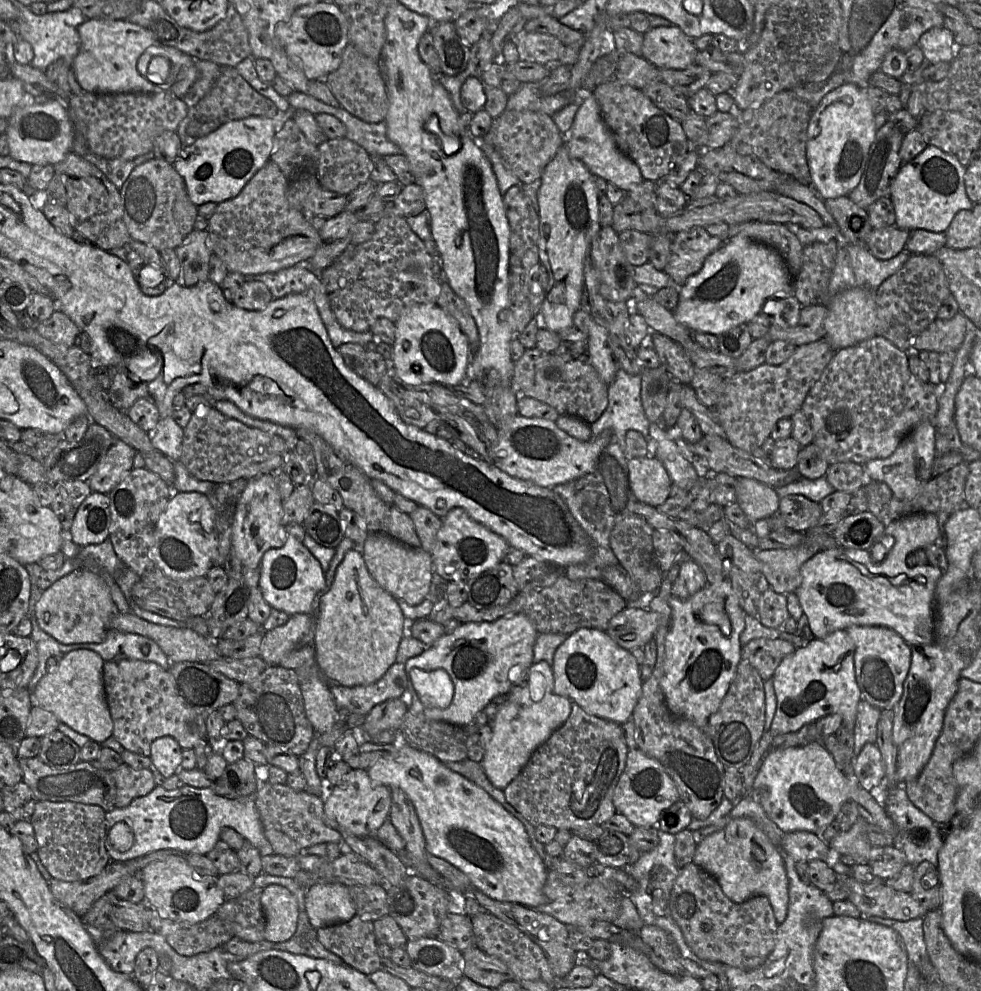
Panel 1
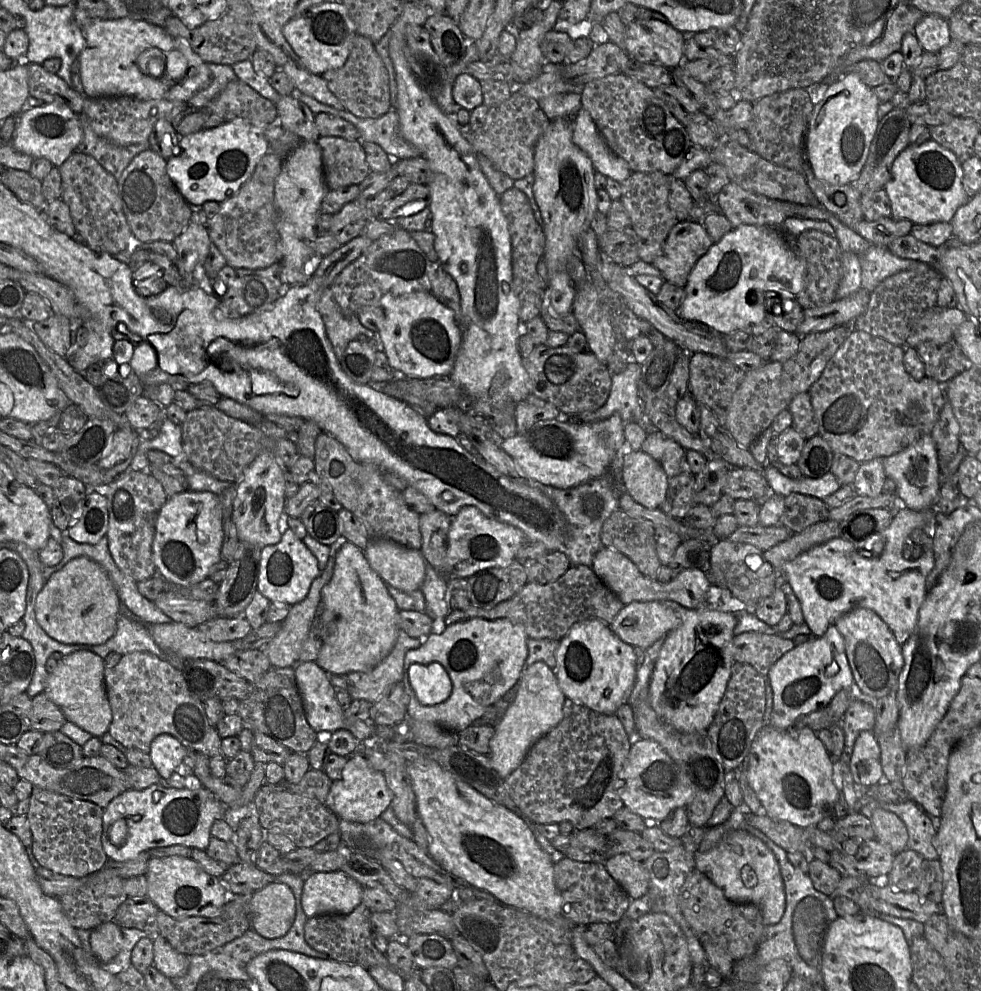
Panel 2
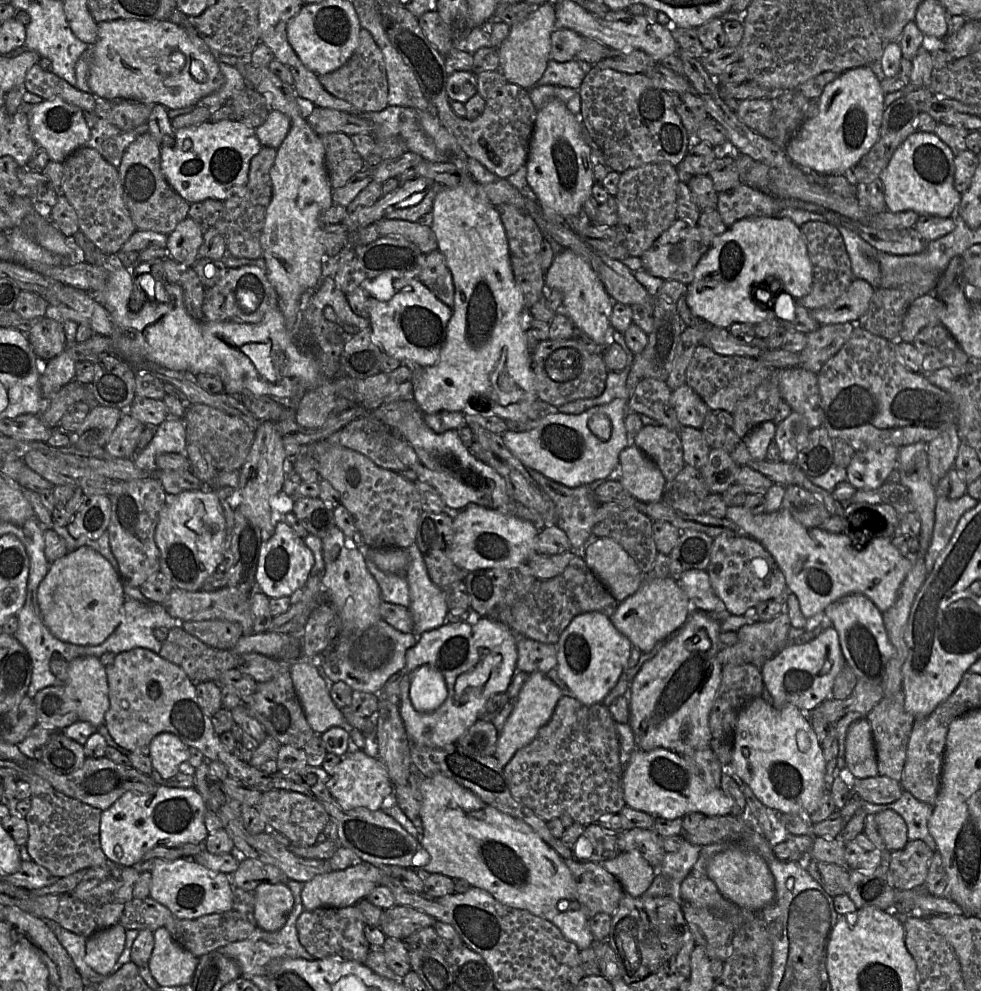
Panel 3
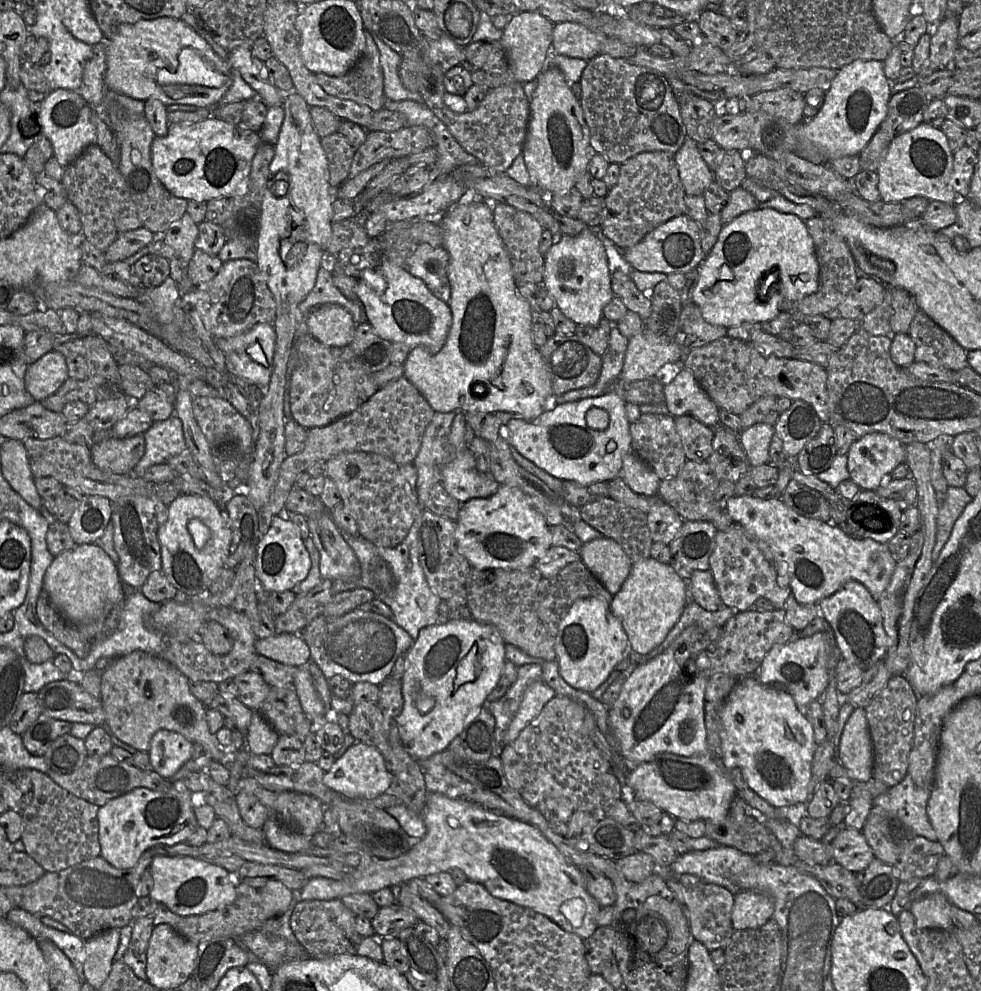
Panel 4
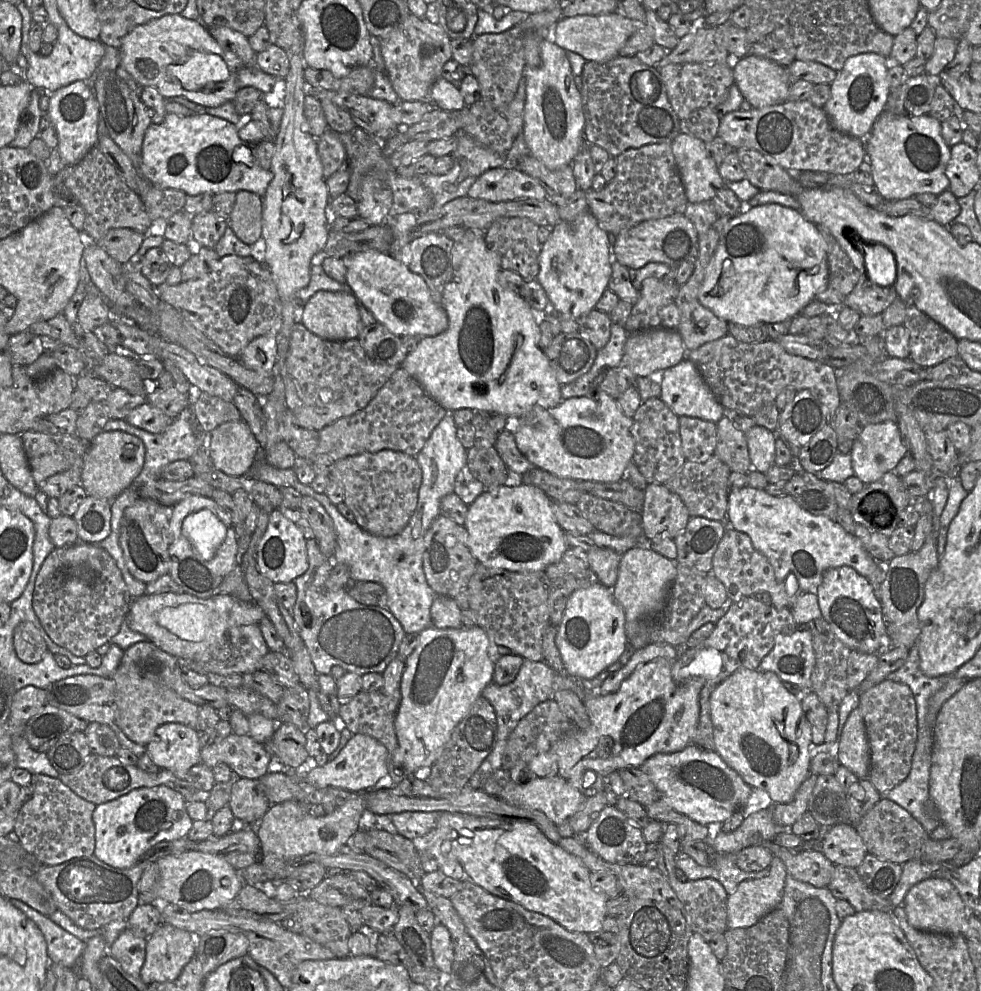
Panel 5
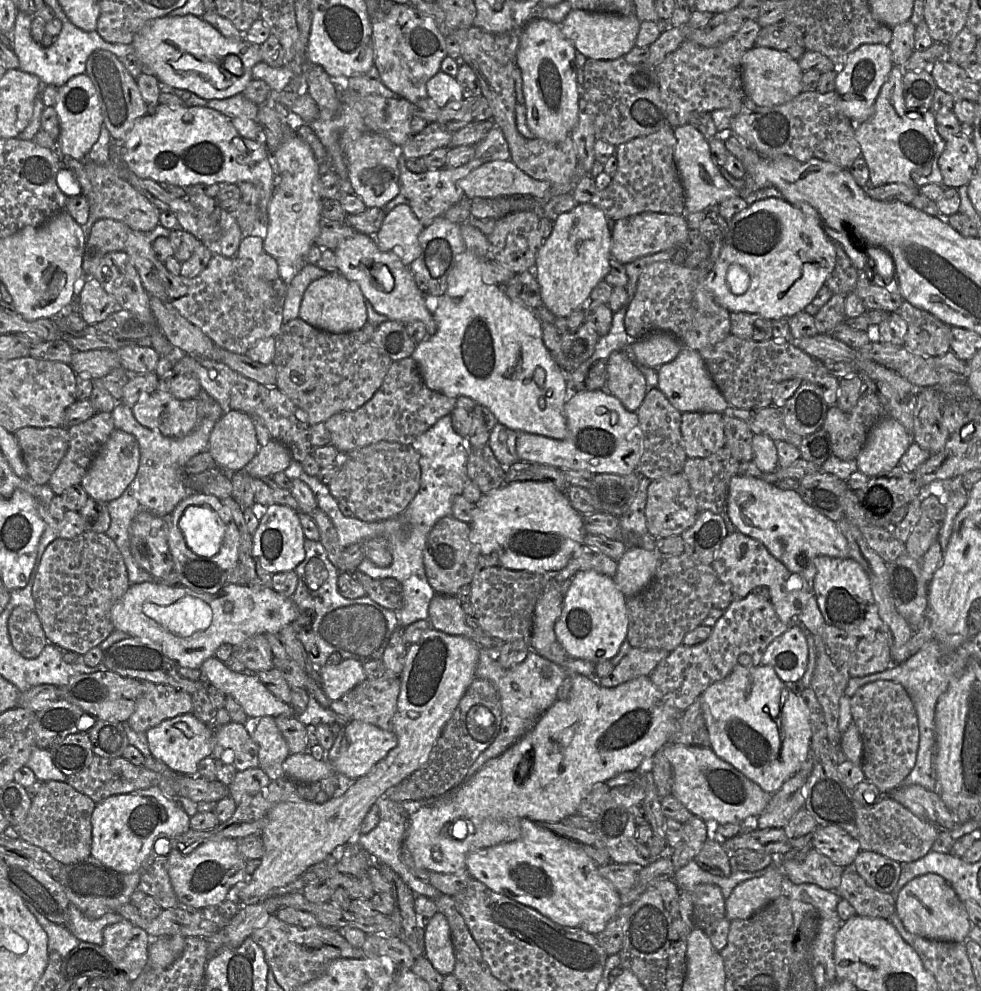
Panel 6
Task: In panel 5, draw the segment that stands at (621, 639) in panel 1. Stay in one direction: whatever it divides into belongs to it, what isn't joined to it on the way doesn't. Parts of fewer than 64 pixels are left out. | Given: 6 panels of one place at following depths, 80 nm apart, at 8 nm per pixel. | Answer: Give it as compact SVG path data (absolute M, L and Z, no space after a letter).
M646 544L630 548L620 557L618 578L612 589L616 602L623 608L626 618L627 642L635 649L644 647L648 637L643 619L652 611L663 608L668 590L677 576L677 564Z

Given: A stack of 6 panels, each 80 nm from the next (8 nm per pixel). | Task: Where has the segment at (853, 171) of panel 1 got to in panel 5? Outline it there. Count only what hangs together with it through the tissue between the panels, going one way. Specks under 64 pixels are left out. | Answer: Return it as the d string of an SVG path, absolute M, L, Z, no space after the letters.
M876 53L857 54L845 61L831 83L830 97L823 107L834 128L861 140L868 136L889 99L888 68L889 58Z

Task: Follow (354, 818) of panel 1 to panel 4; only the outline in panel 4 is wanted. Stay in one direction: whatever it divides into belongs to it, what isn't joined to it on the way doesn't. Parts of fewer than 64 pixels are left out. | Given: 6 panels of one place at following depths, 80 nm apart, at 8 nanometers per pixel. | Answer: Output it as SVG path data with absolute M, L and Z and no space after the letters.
M356 741L324 773L323 783L346 799L369 800L386 793L391 786L391 778L380 751L372 745Z

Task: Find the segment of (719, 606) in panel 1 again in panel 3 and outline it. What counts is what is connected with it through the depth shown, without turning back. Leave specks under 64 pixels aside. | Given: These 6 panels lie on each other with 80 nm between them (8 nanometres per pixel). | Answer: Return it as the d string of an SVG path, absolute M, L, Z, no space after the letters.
M696 609L690 612L685 624L659 652L643 664L629 690L629 725L634 734L636 748L643 751L664 748L679 755L688 755L710 746L709 717L723 669L718 659L721 632L720 623L716 619L707 612Z

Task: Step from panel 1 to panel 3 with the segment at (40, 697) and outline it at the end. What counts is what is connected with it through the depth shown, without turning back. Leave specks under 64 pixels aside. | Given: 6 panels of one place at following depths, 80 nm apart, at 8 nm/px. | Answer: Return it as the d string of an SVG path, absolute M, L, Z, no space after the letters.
M82 656L69 662L68 676L62 683L67 695L75 703L79 721L88 722L95 728L104 724L105 714L110 707L106 668L94 656Z

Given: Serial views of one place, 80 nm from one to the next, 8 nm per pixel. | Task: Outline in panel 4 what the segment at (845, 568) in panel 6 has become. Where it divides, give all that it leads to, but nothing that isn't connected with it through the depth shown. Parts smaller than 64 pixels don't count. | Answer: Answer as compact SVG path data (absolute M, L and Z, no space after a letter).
M848 581L835 593L820 600L819 605L823 618L834 631L841 660L852 662L864 671L885 660L889 636L884 629L882 611L877 599L862 583Z

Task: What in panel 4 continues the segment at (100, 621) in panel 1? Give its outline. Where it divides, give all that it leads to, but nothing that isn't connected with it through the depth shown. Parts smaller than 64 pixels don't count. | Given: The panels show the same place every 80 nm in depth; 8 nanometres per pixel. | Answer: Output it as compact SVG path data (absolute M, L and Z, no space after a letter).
M80 544L54 557L43 580L43 591L52 606L72 624L82 624L103 618L116 604L126 599L126 588L117 567L107 553L95 544Z

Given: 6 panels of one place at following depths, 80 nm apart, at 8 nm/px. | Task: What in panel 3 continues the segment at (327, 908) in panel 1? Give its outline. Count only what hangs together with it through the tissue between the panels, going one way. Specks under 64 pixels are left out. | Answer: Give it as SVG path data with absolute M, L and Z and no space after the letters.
M357 862L356 864L348 867L347 869L345 870L339 870L339 871L330 871L329 873L325 873L325 874L321 874L321 875L316 875L314 878L312 878L310 881L307 881L303 884L303 889L302 889L302 892L301 892L301 900L302 900L302 904L303 904L303 907L306 909L306 910L315 910L317 908L320 908L320 907L334 907L334 908L344 908L344 907L349 907L349 906L353 906L353 905L356 905L360 900L362 899L365 899L367 898L367 896L371 893L371 891L379 885L380 883L380 879L383 875L389 875L393 878L396 878L398 879L402 873L404 872L404 870L412 870L412 869L406 869L406 868L402 868L402 867L399 867L399 866L393 866L393 865L373 865L371 863L368 863L368 862Z

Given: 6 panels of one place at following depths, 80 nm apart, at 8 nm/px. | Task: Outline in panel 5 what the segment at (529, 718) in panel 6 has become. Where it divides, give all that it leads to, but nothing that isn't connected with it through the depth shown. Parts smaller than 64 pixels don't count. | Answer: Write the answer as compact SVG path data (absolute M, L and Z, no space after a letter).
M525 659L513 682L506 685L498 685L492 681L485 687L482 695L491 703L496 712L497 740L490 754L472 775L465 787L480 788L492 773L502 768L502 758L510 734L518 723L537 705L553 697L555 674L556 672L544 660Z

